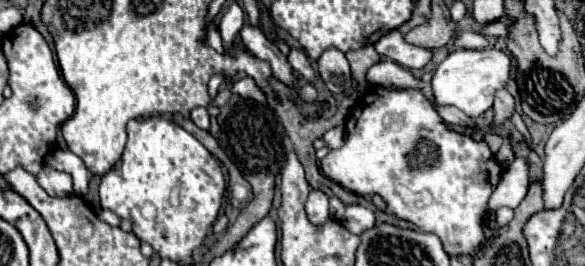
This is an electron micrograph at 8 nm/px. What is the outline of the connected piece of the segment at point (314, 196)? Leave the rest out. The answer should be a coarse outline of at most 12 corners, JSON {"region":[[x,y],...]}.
{"region":[[311,190],[305,212],[311,224],[323,226],[329,218],[329,198]]}

